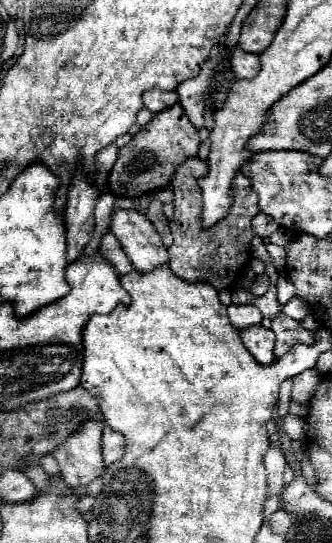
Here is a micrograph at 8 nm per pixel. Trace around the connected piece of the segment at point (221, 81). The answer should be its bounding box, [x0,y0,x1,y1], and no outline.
[177,40,237,130]

